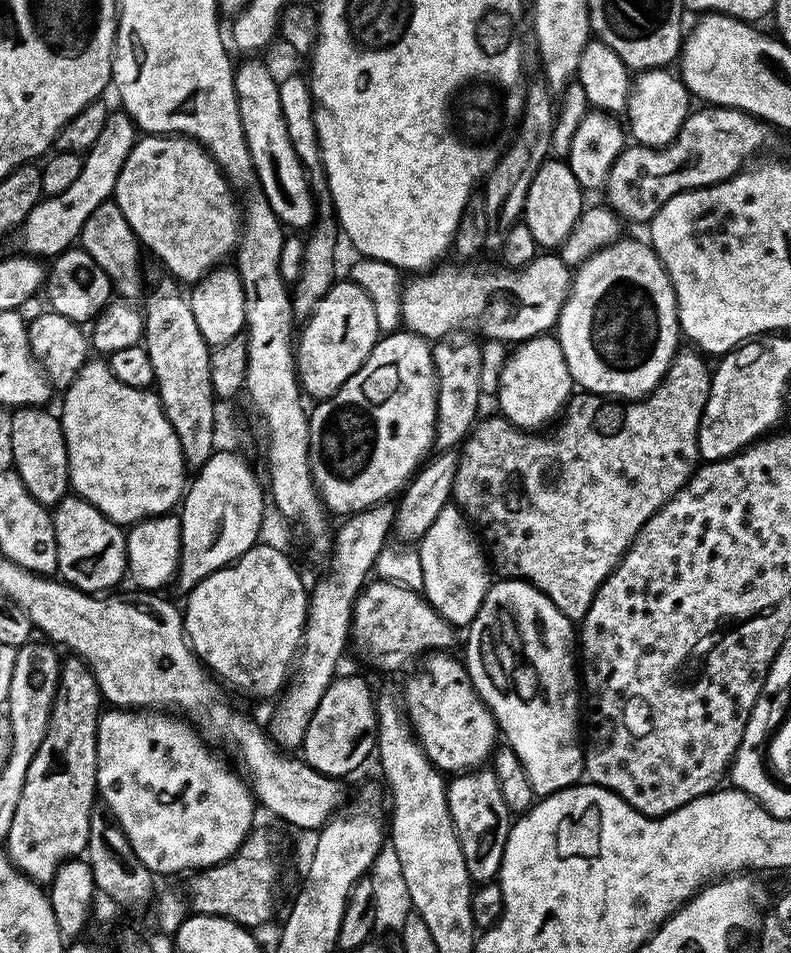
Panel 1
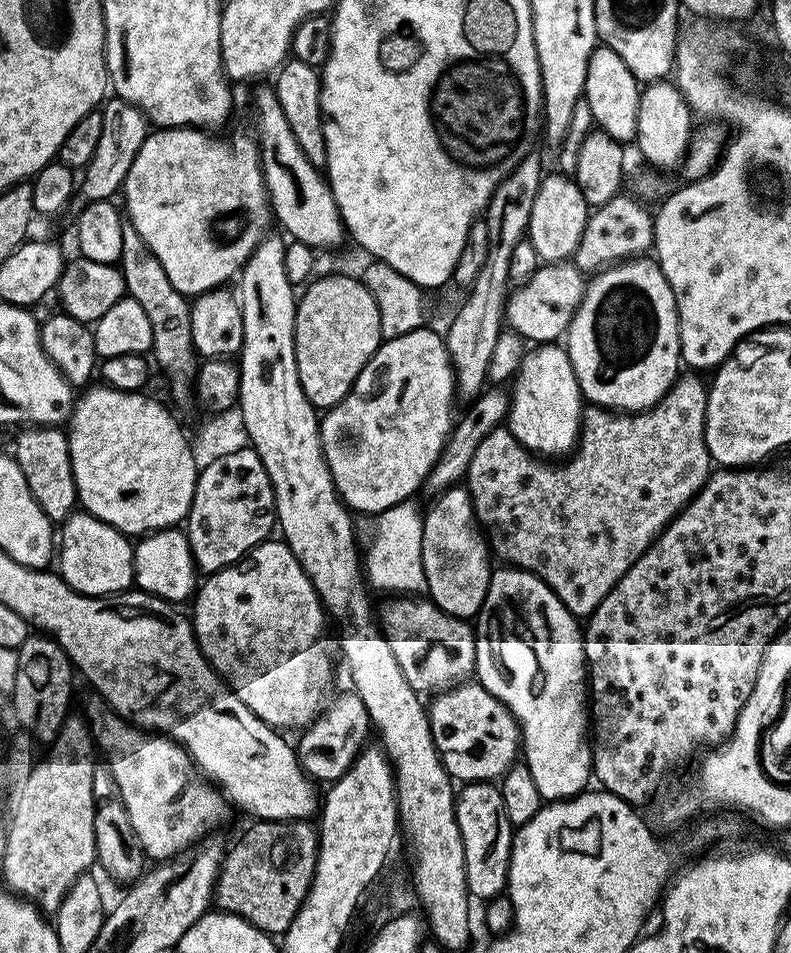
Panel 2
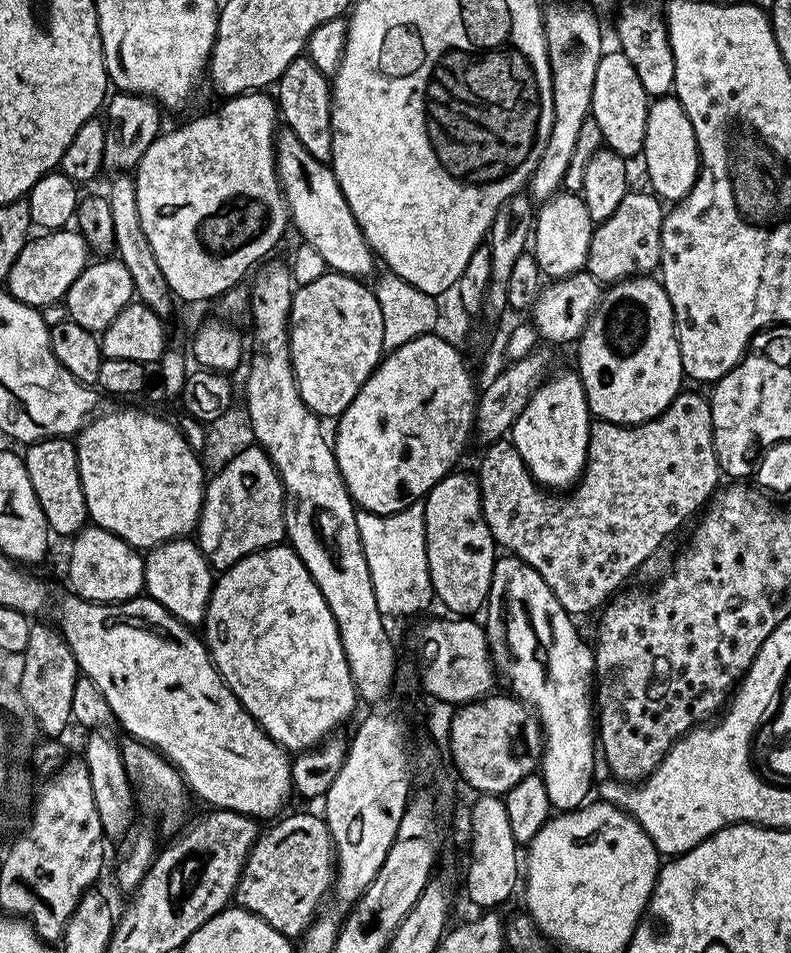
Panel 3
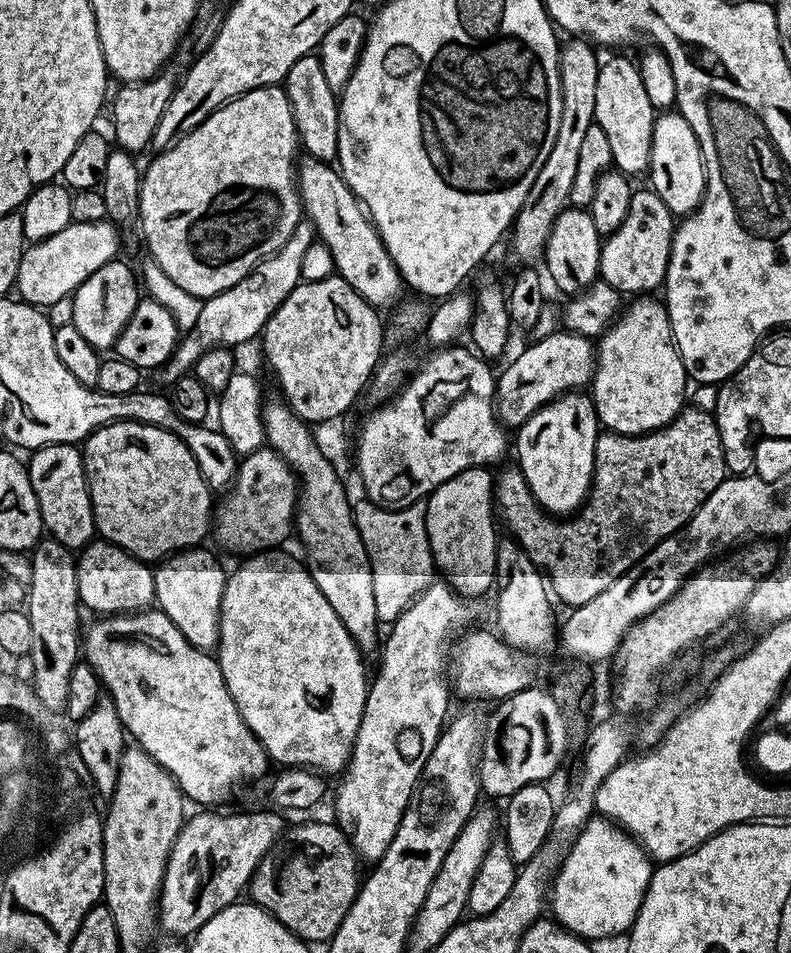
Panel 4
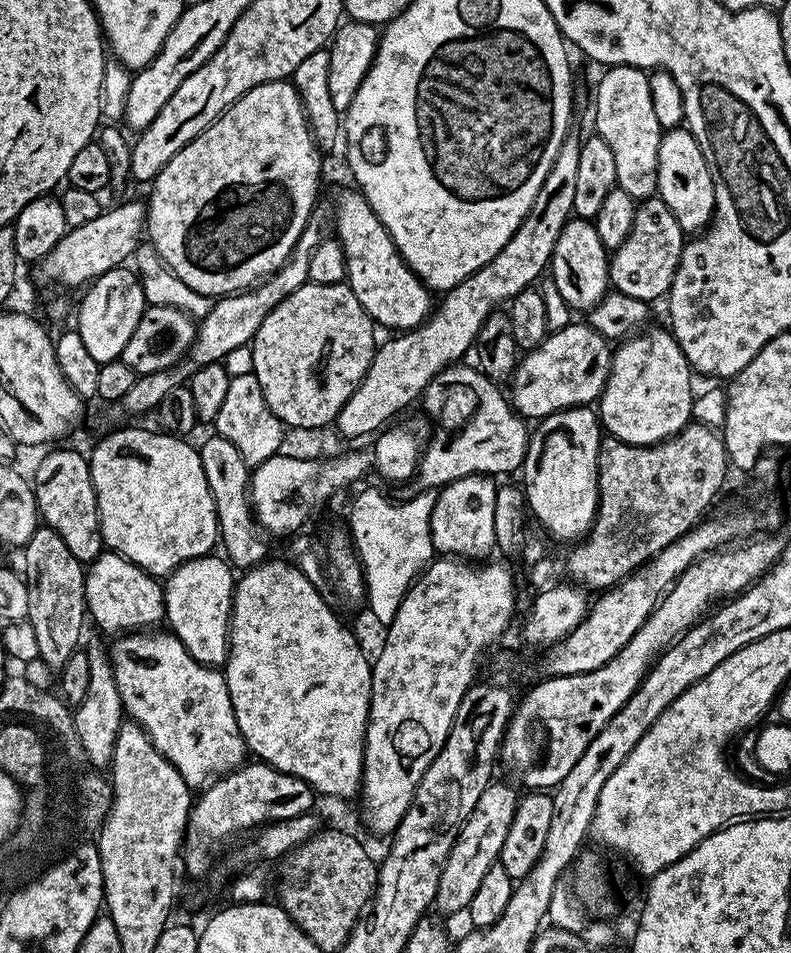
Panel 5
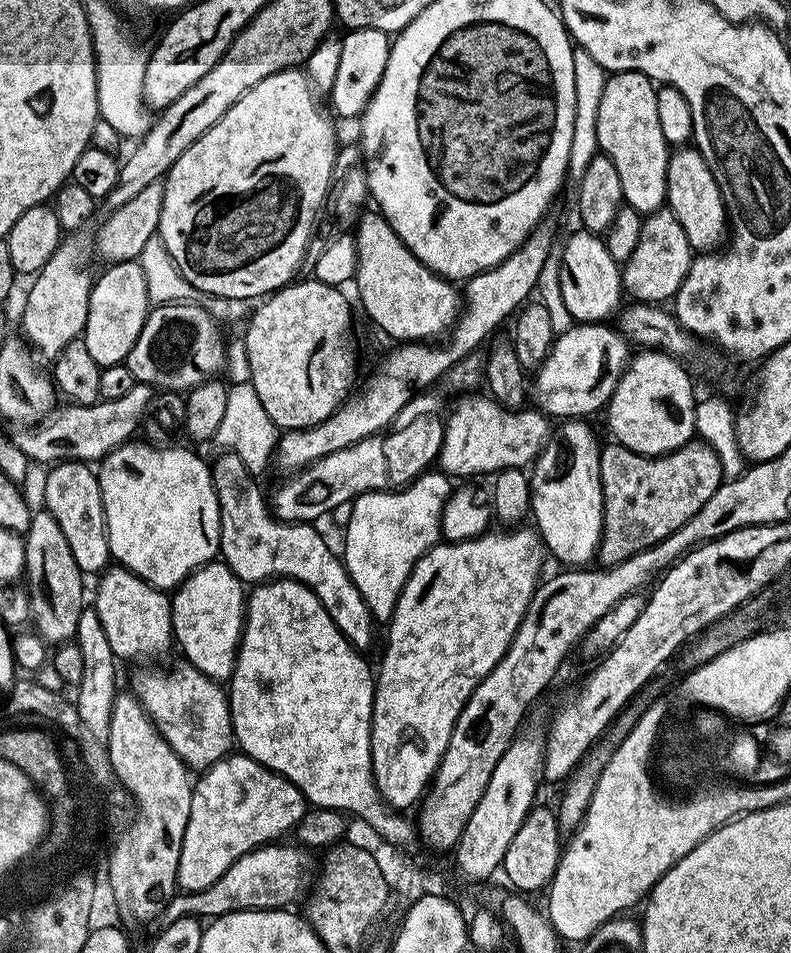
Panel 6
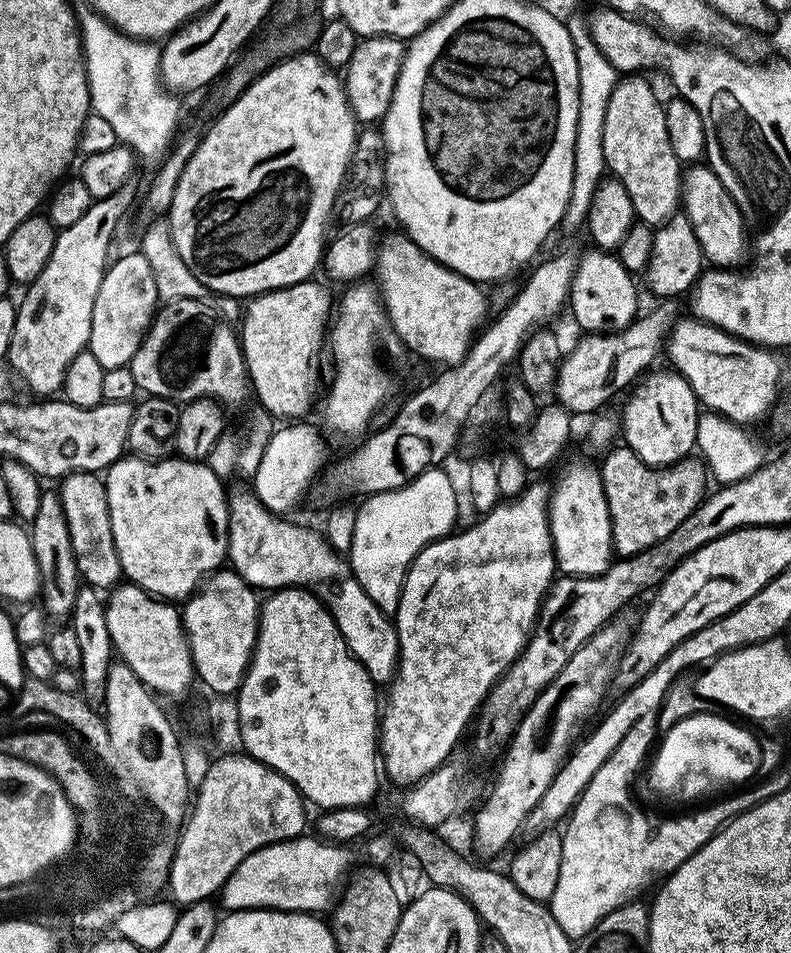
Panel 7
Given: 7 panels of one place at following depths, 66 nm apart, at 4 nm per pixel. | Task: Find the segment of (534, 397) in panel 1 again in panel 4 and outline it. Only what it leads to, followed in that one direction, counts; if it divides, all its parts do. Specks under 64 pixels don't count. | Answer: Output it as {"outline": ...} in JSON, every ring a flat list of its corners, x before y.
{"outline":[[569,391,543,405,533,416,521,425,514,436,514,452,520,474,541,508,549,514,572,514,588,499,592,486,592,471,594,470,594,454,596,453,596,437,598,421,596,407,592,405,591,395,582,395,579,391]]}

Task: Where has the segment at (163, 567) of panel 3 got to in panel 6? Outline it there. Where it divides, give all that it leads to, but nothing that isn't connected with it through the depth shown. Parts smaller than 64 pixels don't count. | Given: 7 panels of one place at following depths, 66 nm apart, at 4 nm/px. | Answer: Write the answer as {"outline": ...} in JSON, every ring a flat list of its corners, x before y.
{"outline":[[213,562,191,572,170,596,172,602,172,635,184,651,183,659,217,682,232,679,240,634,244,631,246,588,223,562]]}

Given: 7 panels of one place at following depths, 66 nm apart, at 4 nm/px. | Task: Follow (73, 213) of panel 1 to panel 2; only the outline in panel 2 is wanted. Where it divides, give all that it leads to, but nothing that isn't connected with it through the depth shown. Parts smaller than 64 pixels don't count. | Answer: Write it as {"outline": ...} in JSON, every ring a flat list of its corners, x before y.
{"outline":[[109,99,99,111,102,114,102,135,98,138,94,158,83,168,78,180,78,196,84,202,112,200,115,192,117,195,123,189,126,174,130,174,130,165,138,155,138,150,142,150,142,142,146,142,150,131,148,117,125,100]]}

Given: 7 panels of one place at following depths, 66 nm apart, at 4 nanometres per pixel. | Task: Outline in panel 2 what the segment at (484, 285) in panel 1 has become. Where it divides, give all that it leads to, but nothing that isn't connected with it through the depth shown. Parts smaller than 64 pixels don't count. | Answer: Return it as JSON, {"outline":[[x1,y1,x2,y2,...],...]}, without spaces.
{"outline":[[544,264,525,284,519,285,509,295,504,306,507,327,524,337,525,341,535,342,537,345,559,341,567,333,582,302,585,287,585,273,578,271,575,264]]}

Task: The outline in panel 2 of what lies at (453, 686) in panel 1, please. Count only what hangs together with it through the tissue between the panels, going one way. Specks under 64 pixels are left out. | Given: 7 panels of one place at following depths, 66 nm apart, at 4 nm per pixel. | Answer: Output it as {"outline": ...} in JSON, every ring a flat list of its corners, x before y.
{"outline":[[478,682,457,684,439,693,428,708,432,737,448,775,456,782,496,782,517,763,522,752,520,728,510,710]]}

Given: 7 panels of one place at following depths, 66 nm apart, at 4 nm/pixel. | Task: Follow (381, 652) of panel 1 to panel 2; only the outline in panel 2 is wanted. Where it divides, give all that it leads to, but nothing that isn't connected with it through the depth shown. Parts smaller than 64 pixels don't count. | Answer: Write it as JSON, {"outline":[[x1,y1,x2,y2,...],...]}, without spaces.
{"outline":[[404,594,392,598,384,609,379,609,378,623,384,637,390,642,390,650,394,650,394,658,398,658,398,666,402,666,402,674,406,674,406,682,415,692,421,694,439,694,463,684,476,670,476,634,473,625,467,619,446,614,431,599,417,598,415,595]]}

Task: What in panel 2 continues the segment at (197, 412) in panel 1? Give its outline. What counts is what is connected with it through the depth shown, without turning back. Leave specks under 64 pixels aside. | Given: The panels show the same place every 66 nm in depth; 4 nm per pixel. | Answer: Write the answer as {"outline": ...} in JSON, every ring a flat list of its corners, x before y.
{"outline":[[130,222,122,223,122,254,118,261,120,273,124,275,124,287,127,295,133,296,146,310,146,318,150,318,150,330,154,330,151,355,156,356,160,368,168,372,168,380,172,383,172,396,178,403,184,404,193,399,194,381,198,367,196,347,190,334,192,309,189,301,174,286,170,286,170,278,166,278,166,270,162,270,162,262,146,246,142,234,134,230]]}

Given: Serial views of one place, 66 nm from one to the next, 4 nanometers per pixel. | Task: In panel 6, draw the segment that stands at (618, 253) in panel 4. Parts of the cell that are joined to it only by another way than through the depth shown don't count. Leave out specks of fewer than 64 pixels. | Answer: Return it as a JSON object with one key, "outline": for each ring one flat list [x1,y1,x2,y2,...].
{"outline":[[665,206,659,208,656,212,649,212,644,216,644,225,642,234,638,238,638,246,634,246,634,254,630,254,628,261,622,265,622,288,625,293,628,292,633,301,643,302,645,304,659,305,660,300,671,301,676,292,682,286,686,274,692,265,693,250,690,242,686,242,686,230,682,230,682,222,674,218,671,208]]}

